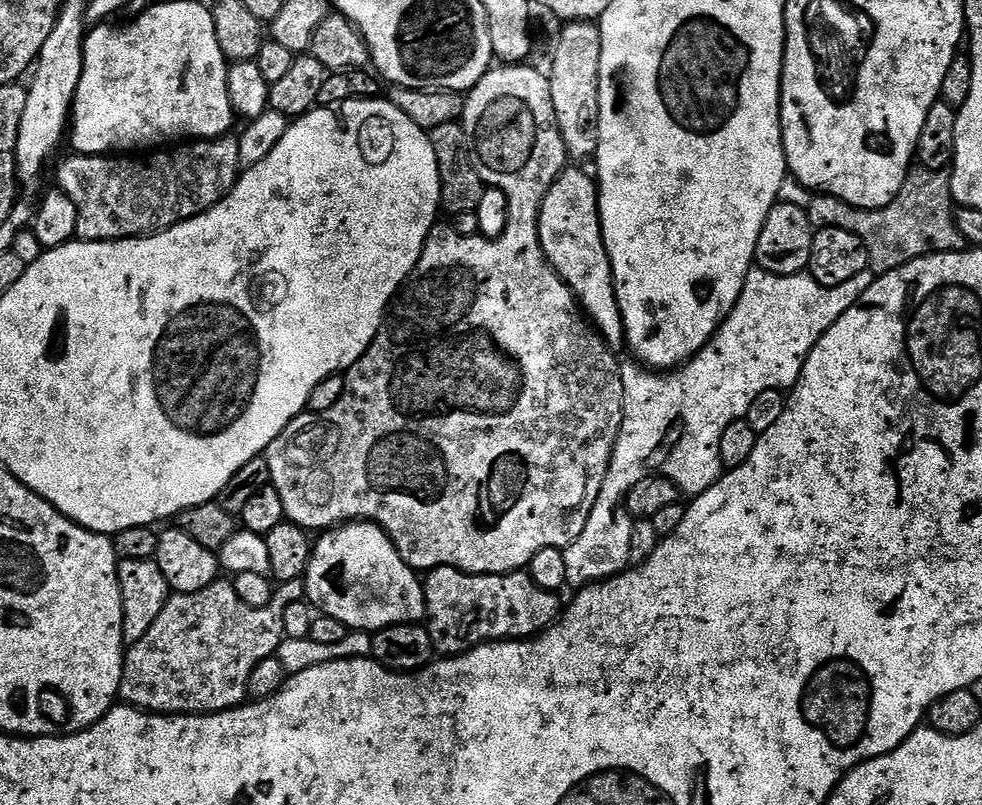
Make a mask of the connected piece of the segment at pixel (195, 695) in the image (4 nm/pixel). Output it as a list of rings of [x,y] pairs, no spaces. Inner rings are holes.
[[[217,578],[210,586],[197,592],[169,595],[162,614],[158,614],[158,618],[154,618],[154,626],[146,630],[146,638],[127,649],[119,699],[143,712],[170,716],[195,716],[239,708],[249,699],[250,678],[258,664],[277,655],[279,644],[285,640],[286,610],[294,602],[304,599],[303,579],[280,584],[273,591],[271,602],[264,608],[246,606],[246,602],[238,598],[232,583],[227,579],[224,581],[224,578]]]

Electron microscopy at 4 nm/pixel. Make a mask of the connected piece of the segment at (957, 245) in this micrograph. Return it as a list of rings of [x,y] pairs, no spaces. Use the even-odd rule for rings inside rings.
[[[913,167],[900,193],[884,208],[855,208],[837,196],[816,194],[807,210],[813,229],[850,230],[850,234],[862,238],[868,251],[869,269],[876,274],[898,270],[923,256],[963,252],[966,248],[956,225],[952,181],[944,172],[929,168]]]

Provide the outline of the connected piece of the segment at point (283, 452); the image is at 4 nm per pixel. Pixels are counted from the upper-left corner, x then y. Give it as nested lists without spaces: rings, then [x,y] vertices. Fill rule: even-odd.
[[[493,66],[488,69],[488,73],[483,76],[480,81],[467,93],[464,102],[464,113],[460,122],[464,127],[465,134],[468,136],[468,146],[470,153],[470,161],[473,167],[478,170],[478,174],[484,180],[485,185],[489,187],[497,187],[503,190],[504,196],[507,198],[508,221],[504,227],[504,233],[500,236],[487,237],[482,235],[474,235],[468,239],[461,239],[455,234],[449,236],[433,235],[424,244],[422,254],[416,263],[416,269],[410,273],[408,279],[404,281],[403,288],[400,289],[394,303],[391,305],[390,314],[385,315],[384,323],[380,326],[380,332],[373,338],[372,344],[367,348],[357,364],[353,364],[347,369],[344,376],[344,393],[342,398],[338,398],[338,402],[334,402],[334,406],[330,406],[330,410],[322,413],[305,411],[303,414],[294,417],[286,426],[286,430],[282,430],[282,434],[278,434],[276,441],[268,447],[266,459],[270,466],[270,478],[272,479],[270,487],[278,490],[278,495],[282,498],[282,510],[285,517],[291,523],[296,524],[299,528],[305,530],[313,530],[312,528],[320,528],[319,530],[332,530],[342,524],[349,522],[367,522],[369,524],[377,524],[382,531],[392,539],[392,545],[398,550],[398,554],[407,564],[414,570],[431,570],[433,568],[459,568],[461,572],[471,572],[473,574],[503,574],[506,572],[519,572],[527,569],[528,563],[534,558],[534,554],[538,554],[538,550],[546,550],[547,548],[565,549],[569,544],[574,542],[574,538],[578,538],[578,534],[582,534],[582,526],[586,526],[586,518],[590,518],[590,510],[594,510],[594,502],[598,498],[598,494],[602,490],[602,482],[608,473],[610,466],[610,458],[612,451],[616,445],[616,439],[620,433],[622,426],[622,414],[624,413],[624,387],[622,386],[622,374],[620,373],[621,361],[616,360],[617,353],[608,347],[608,344],[600,337],[599,332],[586,319],[586,313],[580,306],[576,295],[566,286],[566,282],[560,275],[552,269],[552,265],[548,263],[546,254],[540,245],[540,211],[544,205],[546,194],[550,190],[550,186],[560,177],[566,165],[569,163],[570,157],[564,149],[564,139],[560,133],[560,127],[556,121],[556,111],[554,110],[554,102],[550,94],[550,79],[544,76],[536,68],[528,68],[529,66]],[[412,436],[417,436],[420,440],[425,440],[428,444],[436,447],[436,452],[444,460],[432,460],[432,456],[428,452],[415,452],[412,449]]]

